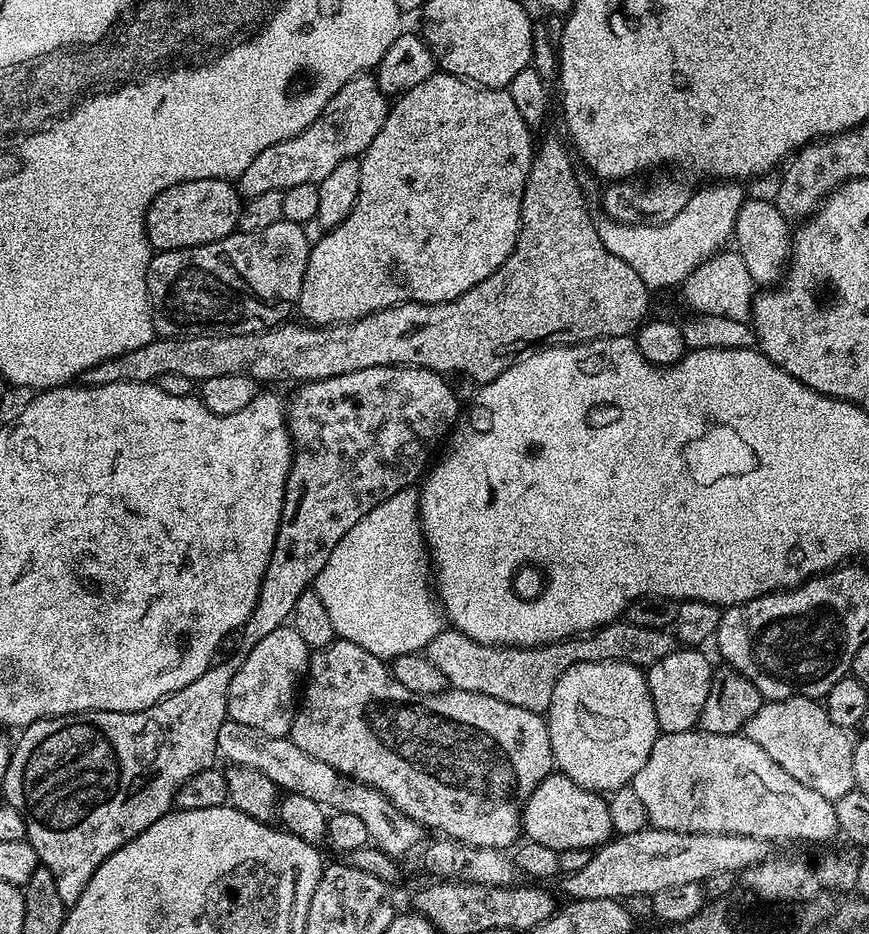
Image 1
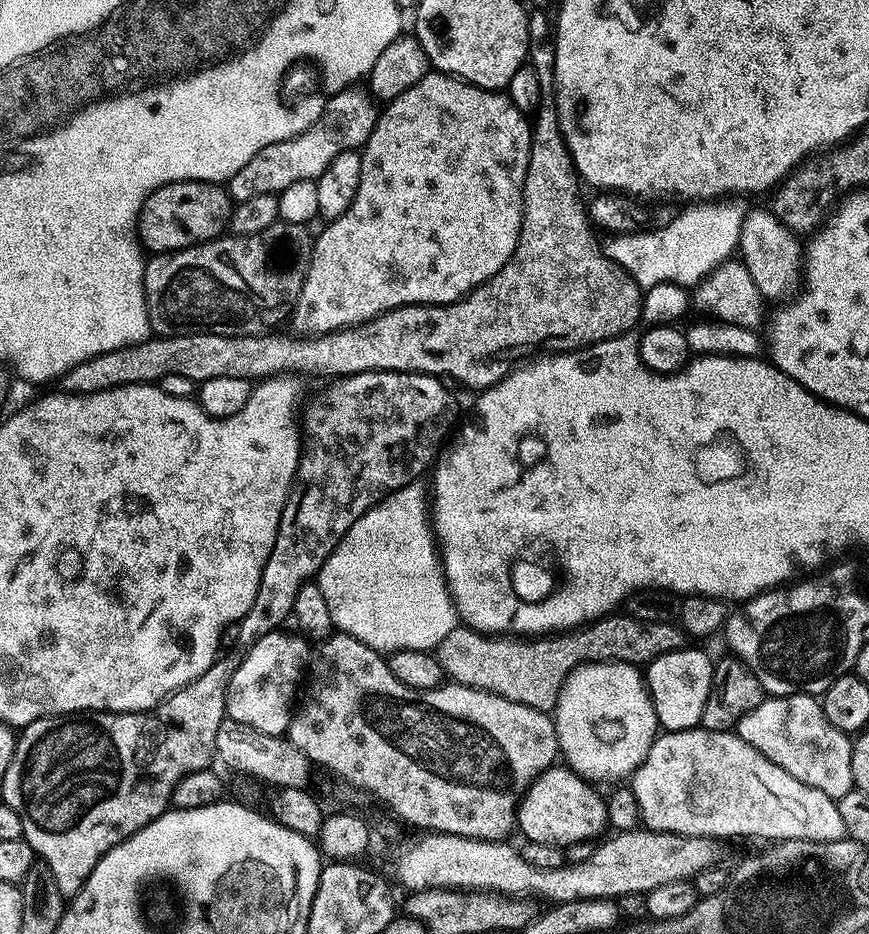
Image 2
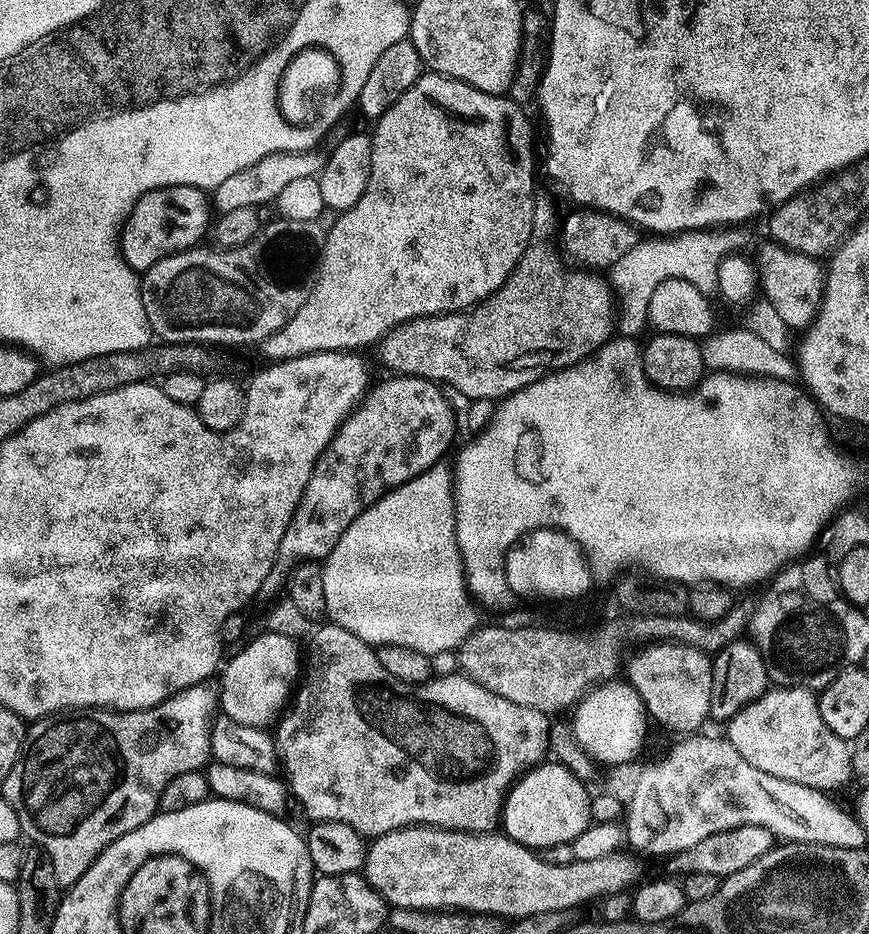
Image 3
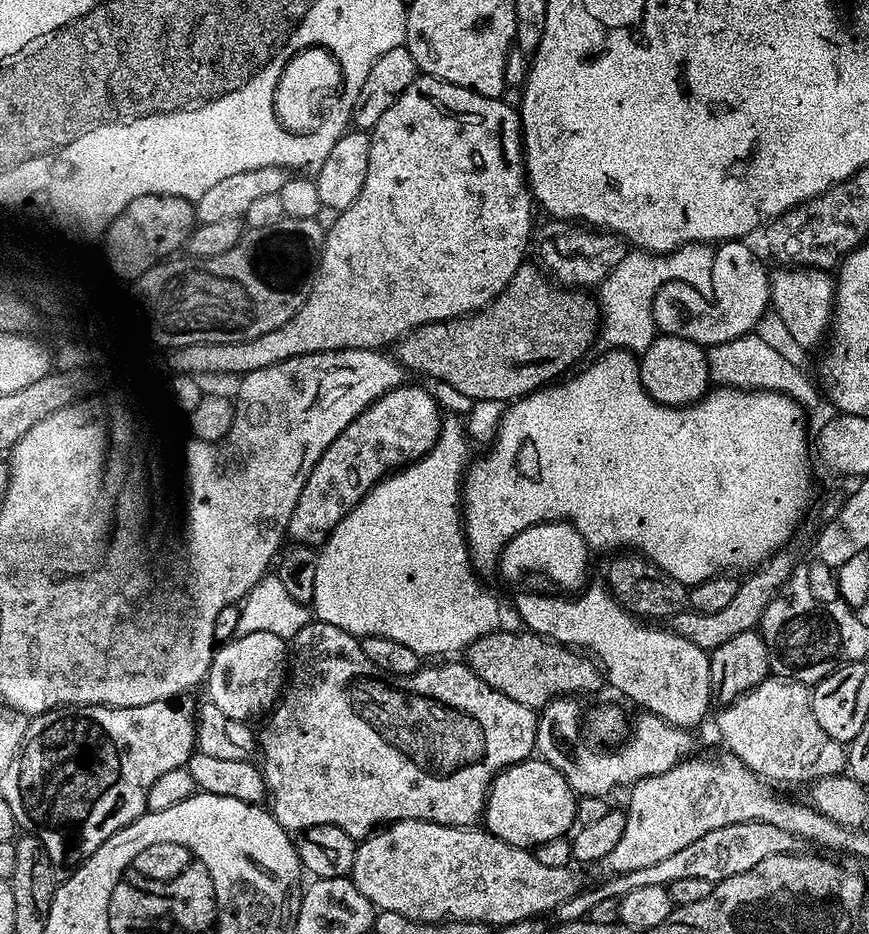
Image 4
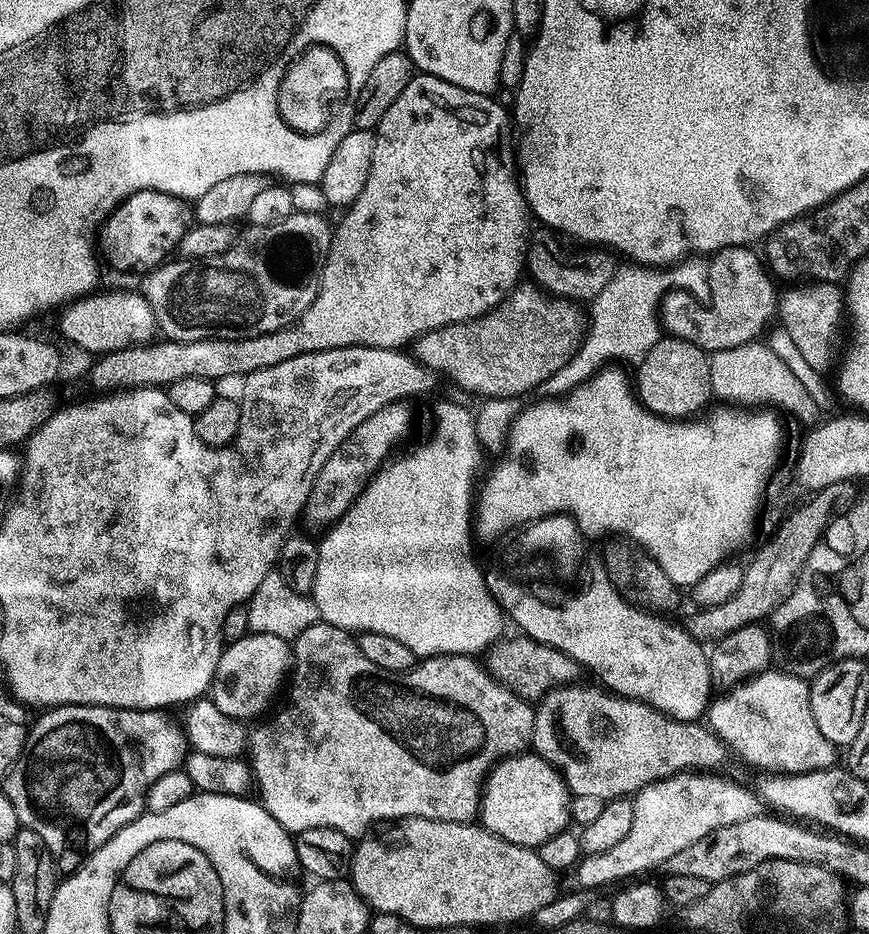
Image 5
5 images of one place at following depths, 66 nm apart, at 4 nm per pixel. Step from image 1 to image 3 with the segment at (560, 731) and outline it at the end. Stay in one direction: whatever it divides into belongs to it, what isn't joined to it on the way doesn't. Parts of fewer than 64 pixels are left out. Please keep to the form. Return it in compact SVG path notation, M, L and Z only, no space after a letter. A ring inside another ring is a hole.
M620 678L605 680L587 689L576 701L571 716L572 736L577 746L600 764L630 763L639 754L650 725L642 698L631 684Z

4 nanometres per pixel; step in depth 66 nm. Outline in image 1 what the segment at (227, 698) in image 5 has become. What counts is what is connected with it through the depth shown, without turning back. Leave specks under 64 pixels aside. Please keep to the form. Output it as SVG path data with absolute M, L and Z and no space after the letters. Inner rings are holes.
M290 626L266 634L262 642L247 649L238 674L230 682L228 714L242 726L250 726L261 736L287 737L292 731L292 718L298 707L298 689L305 679L310 650Z

